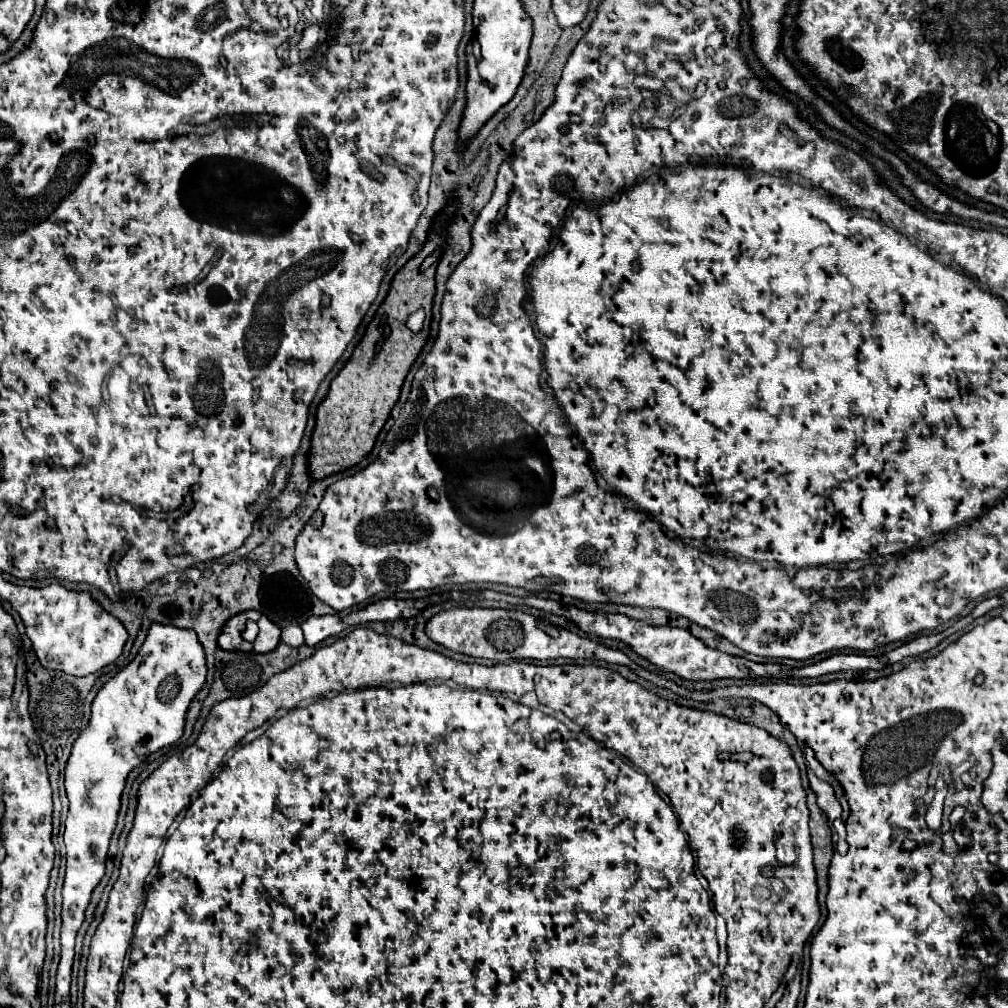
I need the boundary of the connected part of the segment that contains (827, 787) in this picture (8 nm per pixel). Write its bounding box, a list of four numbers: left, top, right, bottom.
[809,776,843,845]

